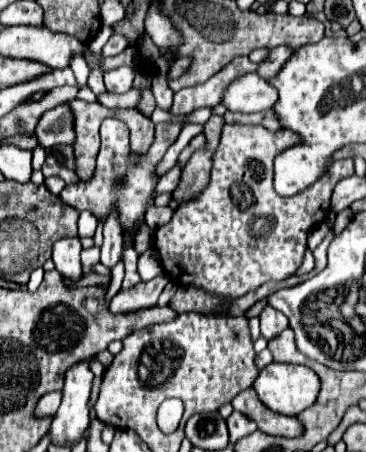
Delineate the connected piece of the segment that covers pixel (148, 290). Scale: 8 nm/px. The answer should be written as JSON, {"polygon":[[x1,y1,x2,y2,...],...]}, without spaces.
{"polygon":[[162,272,148,282,138,282,136,286,126,288,126,290,122,288,110,300,110,310,112,312,128,312,128,310,142,310,142,308,154,306,166,284,168,284,168,274]]}

